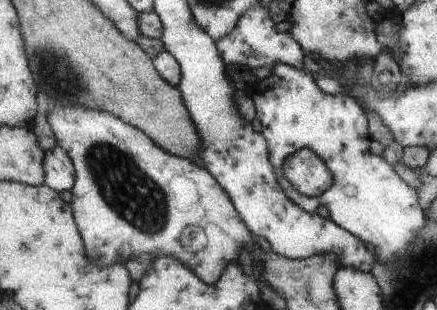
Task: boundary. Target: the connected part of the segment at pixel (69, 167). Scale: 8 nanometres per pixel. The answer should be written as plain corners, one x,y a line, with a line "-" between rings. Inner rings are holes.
56,147
47,152
45,159
46,185
64,194
76,186
76,168
64,148

